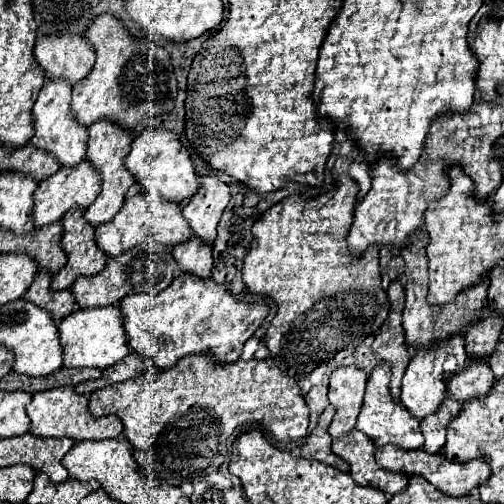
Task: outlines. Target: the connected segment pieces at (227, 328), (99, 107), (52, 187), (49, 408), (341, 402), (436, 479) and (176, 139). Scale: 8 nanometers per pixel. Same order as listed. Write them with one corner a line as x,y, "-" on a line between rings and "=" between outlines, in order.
181,271
163,293
127,295
119,307
125,315
125,333
129,347
149,357
159,369
169,369
177,359
195,353
209,351
221,363
237,361
245,341
261,327
269,315
265,303
243,303
233,297
227,285
217,285
213,279
195,277
189,271
=
99,13
85,37
95,45
97,61
89,75
73,85
73,113
79,123
91,125
107,117
121,127
135,129
145,115
169,113
177,97
171,55
153,39
133,37
127,27
111,13
=
83,159
79,165
75,165
75,169
59,169
51,177
47,177
47,181
43,181
43,185
39,185
35,191
35,213
33,213
35,227
59,221
63,213
71,207
89,207
99,195
99,191
101,191
101,177
95,165
91,165
91,161
=
59,387
47,389
43,393
35,393
31,403
27,405
27,415
31,419
31,433
37,437
71,437
73,441
83,439
115,439
123,433
123,423
117,415
93,417
89,413
89,399
85,395
75,393
75,387
=
339,367
331,373
329,403
335,405
337,413
329,425
331,437
347,435
357,421
363,405
363,393
367,385
367,373
357,367
=
385,445
385,449
377,449
375,457
377,457
377,463
383,469
401,471
401,473
407,473
407,475
421,475
449,497
471,495
473,489
477,489
491,473
491,469
487,469
487,465
483,465
483,461
453,463
453,461
447,461
447,457
443,457
443,453
437,453
437,455
423,453
421,447
419,449
399,449
397,445
=
151,127
143,131
139,137
135,137
125,165
147,193
159,193
165,199
179,203
181,207
185,207
189,199
197,193
197,173
189,157
189,151
181,143
181,137
165,127

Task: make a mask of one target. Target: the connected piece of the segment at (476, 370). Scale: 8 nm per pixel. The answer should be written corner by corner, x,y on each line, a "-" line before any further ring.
467,361
463,373
457,373
455,377
451,377
451,381
447,383
447,391
459,403
467,403
477,395
485,395
493,383
495,383
495,377
487,361

